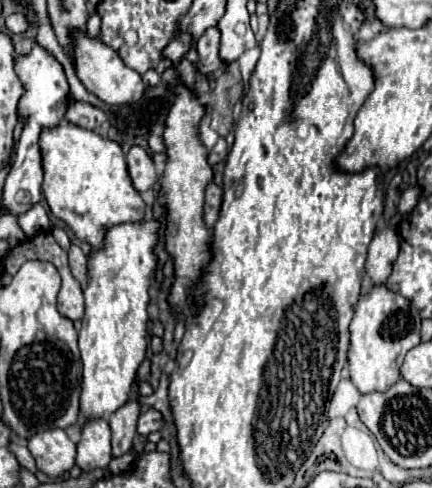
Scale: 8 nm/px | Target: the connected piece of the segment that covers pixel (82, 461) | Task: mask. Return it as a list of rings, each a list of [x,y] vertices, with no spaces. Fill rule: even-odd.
[[[91,420],[81,430],[81,440],[77,444],[77,464],[81,470],[91,472],[95,468],[105,468],[111,460],[111,430],[107,420]]]

